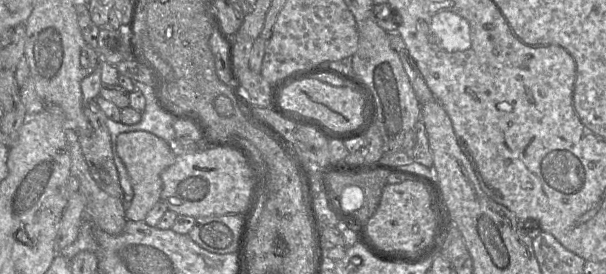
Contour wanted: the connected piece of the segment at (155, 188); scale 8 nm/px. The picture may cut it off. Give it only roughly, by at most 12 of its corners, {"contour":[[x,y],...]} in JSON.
{"contour":[[150,132],[119,134],[134,192],[126,218],[144,221],[161,199],[176,148]]}

